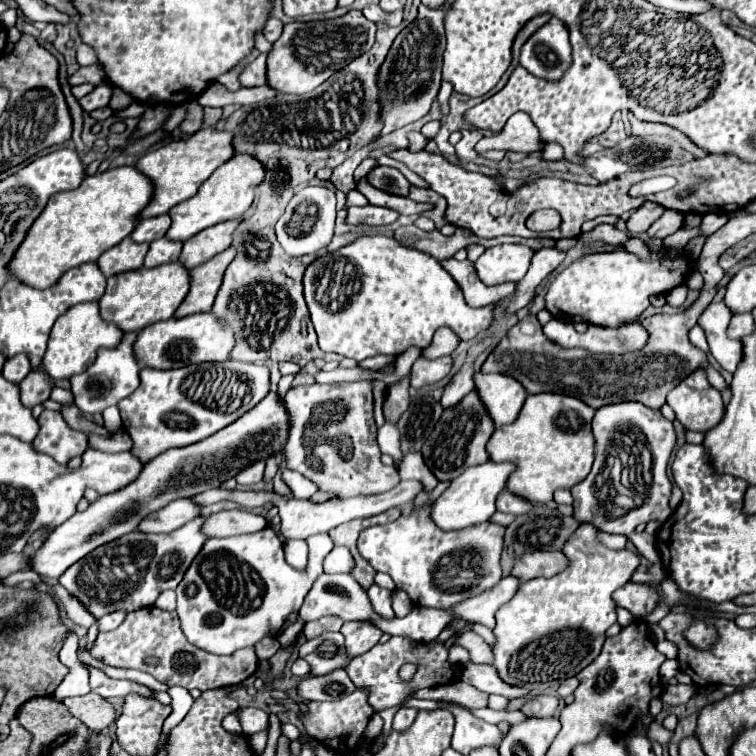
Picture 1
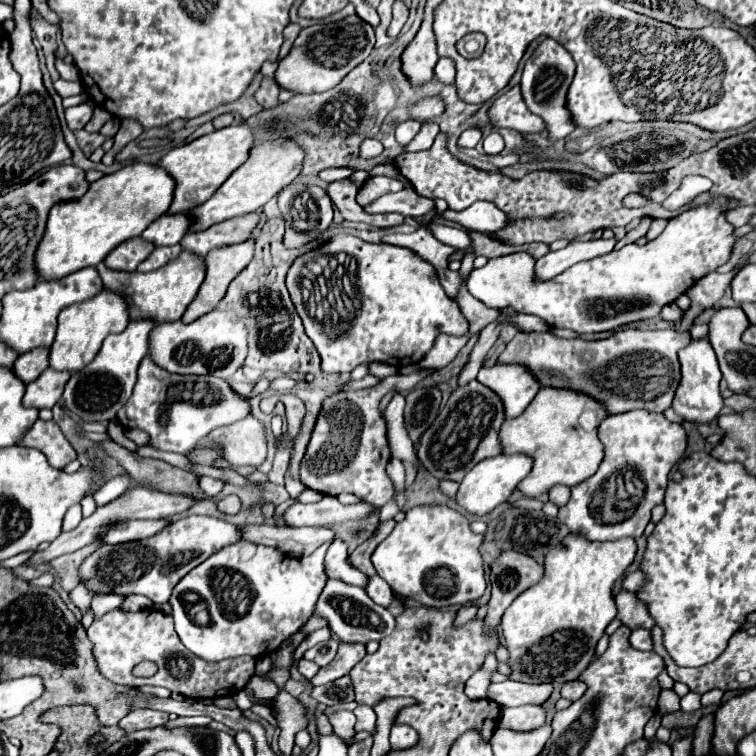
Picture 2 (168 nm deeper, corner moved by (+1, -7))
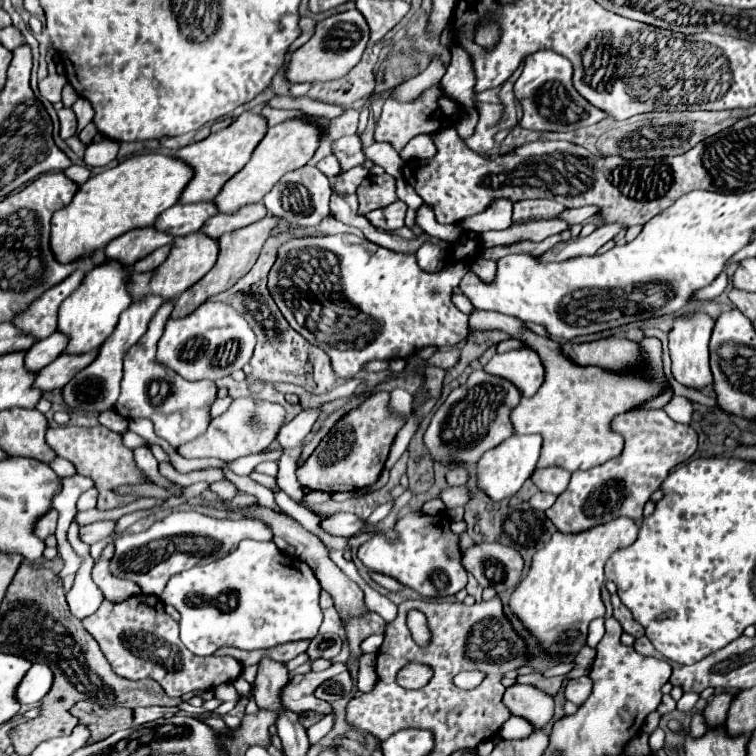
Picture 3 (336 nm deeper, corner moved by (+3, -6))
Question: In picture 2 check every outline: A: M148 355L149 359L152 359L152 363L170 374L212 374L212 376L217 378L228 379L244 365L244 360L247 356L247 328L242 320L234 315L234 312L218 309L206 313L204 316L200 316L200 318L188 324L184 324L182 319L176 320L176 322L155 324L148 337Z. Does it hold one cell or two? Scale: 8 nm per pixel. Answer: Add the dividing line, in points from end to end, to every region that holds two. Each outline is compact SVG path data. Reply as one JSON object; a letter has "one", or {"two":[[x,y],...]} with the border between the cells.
{"A":"one"}

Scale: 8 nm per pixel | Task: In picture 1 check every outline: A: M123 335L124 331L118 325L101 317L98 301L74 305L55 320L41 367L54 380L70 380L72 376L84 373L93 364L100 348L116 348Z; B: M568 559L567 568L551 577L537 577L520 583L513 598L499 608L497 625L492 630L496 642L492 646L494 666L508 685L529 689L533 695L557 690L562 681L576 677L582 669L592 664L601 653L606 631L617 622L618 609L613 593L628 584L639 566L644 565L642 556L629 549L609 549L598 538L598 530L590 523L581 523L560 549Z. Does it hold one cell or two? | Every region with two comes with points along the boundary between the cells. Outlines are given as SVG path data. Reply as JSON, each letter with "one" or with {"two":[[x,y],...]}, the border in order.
{"A":"one","B":"one"}

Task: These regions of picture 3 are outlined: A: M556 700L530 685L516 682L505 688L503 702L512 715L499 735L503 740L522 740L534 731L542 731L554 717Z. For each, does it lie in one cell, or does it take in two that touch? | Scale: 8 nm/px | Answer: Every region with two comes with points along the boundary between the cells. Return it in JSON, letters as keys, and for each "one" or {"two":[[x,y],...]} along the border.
{"A":{"two":[[512,715],[523,718],[534,730]]}}

